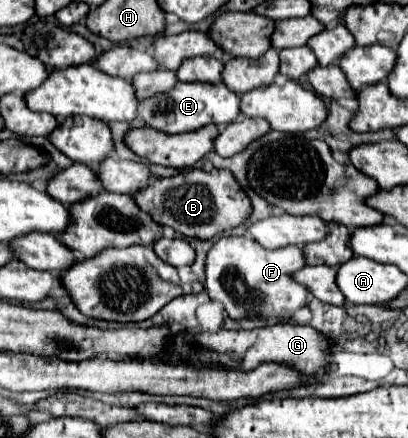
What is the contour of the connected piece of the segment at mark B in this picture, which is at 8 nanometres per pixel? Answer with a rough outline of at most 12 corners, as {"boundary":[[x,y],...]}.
{"boundary":[[229,169],[153,179],[135,201],[201,241],[253,211]]}

